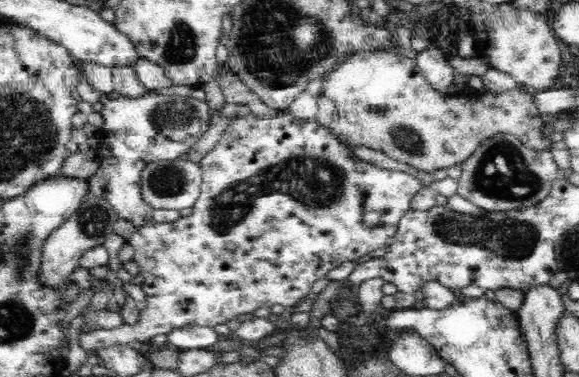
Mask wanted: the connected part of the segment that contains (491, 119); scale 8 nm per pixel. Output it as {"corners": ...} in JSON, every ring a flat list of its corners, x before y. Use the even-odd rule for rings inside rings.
{"corners":[[390,50,358,52,354,56,351,53,324,76,323,89,317,98,316,118,317,122,333,131,342,142,368,146,387,154,396,162,428,173,444,170,456,164,461,165,487,138,492,138,498,133,513,134,532,150,552,149,552,140,544,136,542,131,547,122,544,122,544,115,538,111,532,93,519,87,495,95,480,92,473,95,476,106,466,96,450,96,450,92,441,93,434,90,418,68,415,58]]}

